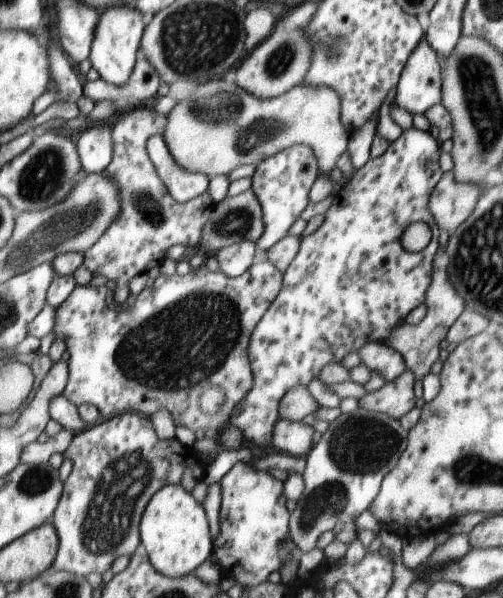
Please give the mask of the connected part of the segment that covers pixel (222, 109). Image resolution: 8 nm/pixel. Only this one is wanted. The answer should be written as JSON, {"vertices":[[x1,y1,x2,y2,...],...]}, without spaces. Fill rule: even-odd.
{"vertices":[[304,84,293,86,288,92,277,97,260,99,248,94,239,86,226,86,222,92,208,94,208,96,190,96,188,99,178,101,174,108,166,115,166,126,162,133,164,144,172,157,172,160,182,170,200,173,209,178,219,174,227,174,232,168,240,164,258,164,262,158,271,157,281,150,290,148,295,144,303,144,312,150,315,160,318,163,318,176,310,190,310,202,320,202,328,198,332,192,330,172,338,156,346,150,348,135,344,124,340,122,340,96,332,88,308,88]]}

